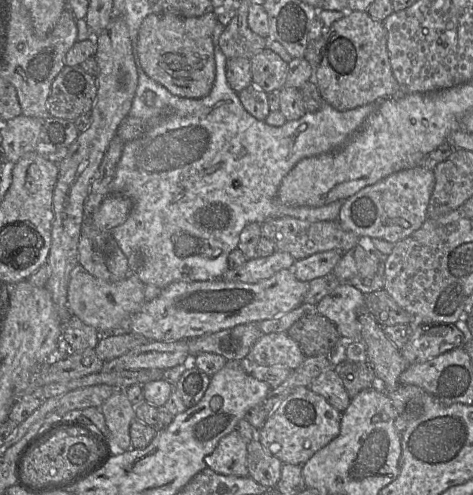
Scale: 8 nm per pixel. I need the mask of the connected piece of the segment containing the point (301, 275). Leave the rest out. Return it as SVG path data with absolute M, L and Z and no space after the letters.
M337 250L315 253L303 259L295 260L288 269L302 282L309 282L313 279L331 274L344 252Z

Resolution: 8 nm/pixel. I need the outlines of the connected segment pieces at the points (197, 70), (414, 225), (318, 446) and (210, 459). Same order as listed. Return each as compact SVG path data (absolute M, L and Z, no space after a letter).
M150 13L138 33L137 53L145 73L173 95L184 98L204 98L211 92L216 76L213 32L217 15L198 17Z
M431 165L396 172L367 186L343 201L338 223L358 237L370 237L397 243L418 230L428 218L427 209L435 186Z
M300 387L288 395L266 419L258 431L257 440L263 448L283 464L302 466L340 433L342 413L324 397L307 387Z
M237 430L223 437L215 450L204 457L210 469L225 476L249 477L247 445Z

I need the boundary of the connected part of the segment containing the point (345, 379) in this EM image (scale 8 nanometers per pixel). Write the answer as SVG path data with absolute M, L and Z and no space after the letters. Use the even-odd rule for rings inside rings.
M343 360L336 363L333 369L340 377L350 398L365 389L380 388L376 374L368 362L357 363Z

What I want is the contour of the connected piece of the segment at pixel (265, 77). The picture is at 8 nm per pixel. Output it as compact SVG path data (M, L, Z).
M264 49L250 59L252 85L266 93L285 86L288 64L270 49Z

